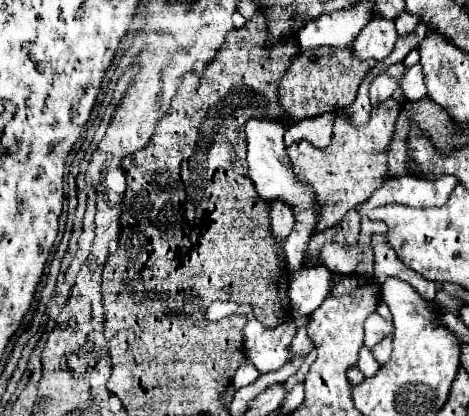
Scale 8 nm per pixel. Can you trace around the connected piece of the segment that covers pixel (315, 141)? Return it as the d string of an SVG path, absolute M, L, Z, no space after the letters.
M326 113L326 115L314 117L314 119L298 121L286 129L284 141L286 141L286 145L290 145L294 141L306 139L312 145L316 145L318 149L324 149L332 137L332 123L334 123L334 113Z

